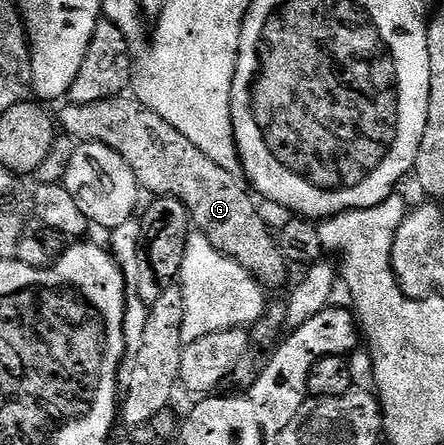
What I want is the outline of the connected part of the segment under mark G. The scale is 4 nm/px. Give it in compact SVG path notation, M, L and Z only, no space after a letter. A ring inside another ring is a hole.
M116 97L89 105L68 102L63 106L67 107L61 108L59 115L57 111L62 134L72 135L76 144L100 143L117 152L125 165L133 169L144 192L152 191L152 196L181 201L191 217L194 230L205 236L209 245L216 247L225 257L240 263L264 288L279 287L286 281L289 262L283 256L276 236L273 233L271 236L255 204L256 196L236 172L221 169L217 161L209 161L189 137L177 133L169 121L153 113L153 109L137 98Z

